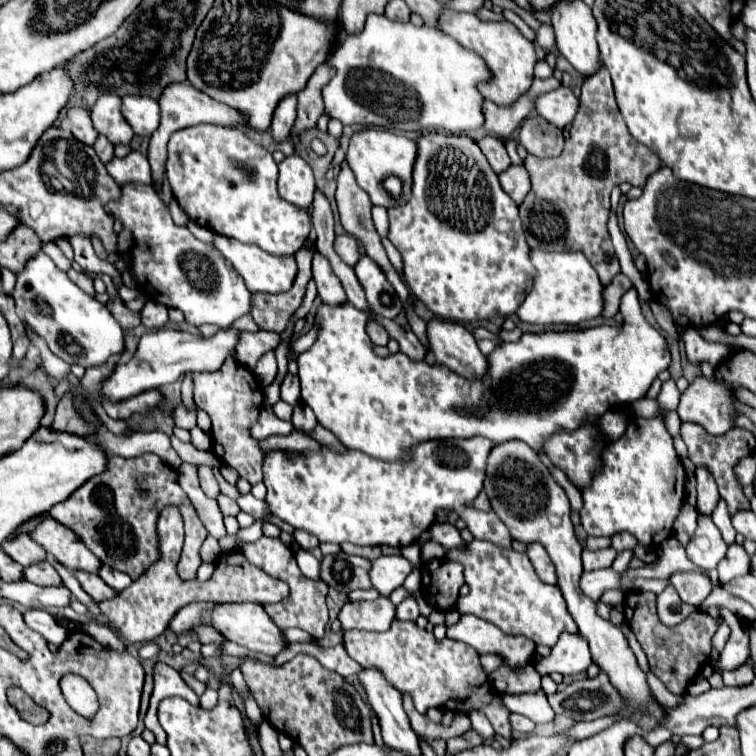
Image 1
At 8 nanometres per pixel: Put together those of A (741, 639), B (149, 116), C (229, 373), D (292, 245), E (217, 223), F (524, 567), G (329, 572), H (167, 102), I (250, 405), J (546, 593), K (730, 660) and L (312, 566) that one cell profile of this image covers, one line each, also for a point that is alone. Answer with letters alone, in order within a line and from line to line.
A K
B
C I
D E
F J
G
H
L

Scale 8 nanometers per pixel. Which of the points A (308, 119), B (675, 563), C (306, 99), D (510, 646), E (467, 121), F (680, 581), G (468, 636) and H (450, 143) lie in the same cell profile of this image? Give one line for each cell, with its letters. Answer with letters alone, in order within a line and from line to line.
A C
B
D G
E
F
H

